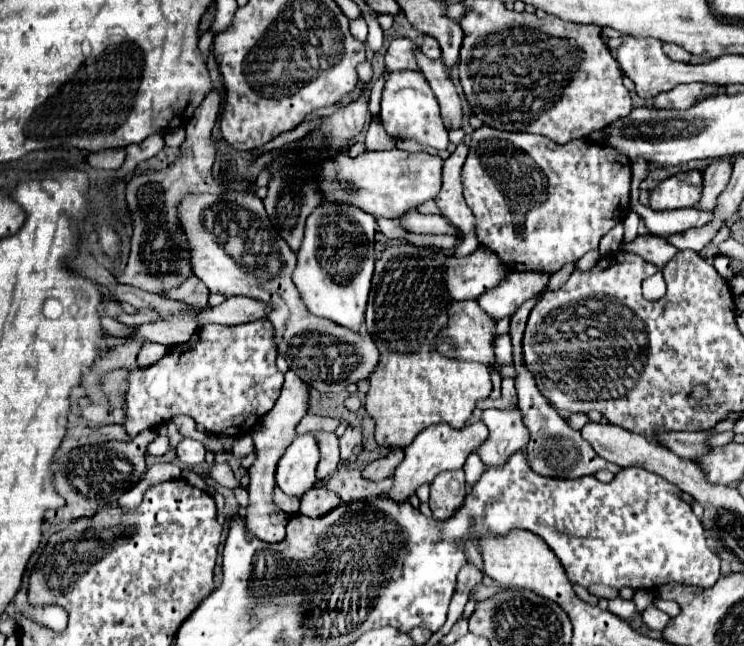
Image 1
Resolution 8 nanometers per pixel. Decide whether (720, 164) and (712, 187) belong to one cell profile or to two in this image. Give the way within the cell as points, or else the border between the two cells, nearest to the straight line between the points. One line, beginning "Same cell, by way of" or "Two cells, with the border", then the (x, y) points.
Same cell, by way of (719, 178)

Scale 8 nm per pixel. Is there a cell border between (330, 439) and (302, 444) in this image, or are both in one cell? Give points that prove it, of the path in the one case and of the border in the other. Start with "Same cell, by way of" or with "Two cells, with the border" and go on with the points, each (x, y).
Two cells, with the border (314, 432), (314, 436), (316, 436), (317, 438), (320, 449), (320, 461), (316, 470), (316, 476), (318, 480)

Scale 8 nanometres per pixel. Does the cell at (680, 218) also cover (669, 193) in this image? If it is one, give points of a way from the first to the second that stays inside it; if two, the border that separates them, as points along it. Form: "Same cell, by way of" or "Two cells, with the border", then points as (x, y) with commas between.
Two cells, with the border (649, 205), (651, 206), (651, 209), (654, 209), (655, 211), (666, 211), (671, 209), (682, 209), (689, 207), (696, 208)

